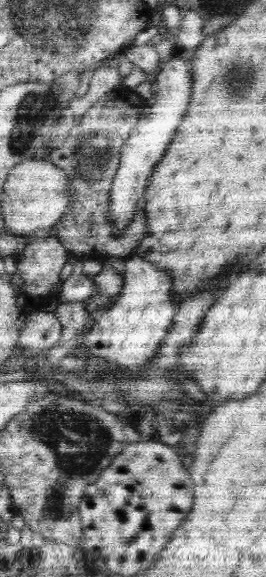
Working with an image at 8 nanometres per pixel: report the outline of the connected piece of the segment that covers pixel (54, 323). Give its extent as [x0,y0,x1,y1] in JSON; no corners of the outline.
[19,310,62,357]

